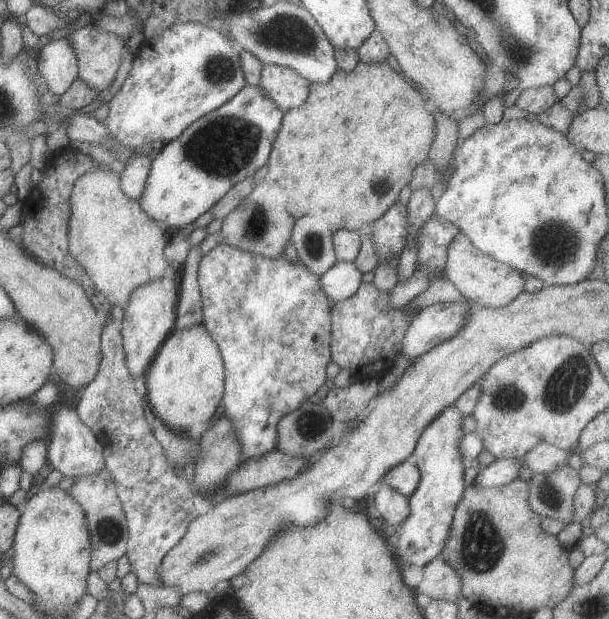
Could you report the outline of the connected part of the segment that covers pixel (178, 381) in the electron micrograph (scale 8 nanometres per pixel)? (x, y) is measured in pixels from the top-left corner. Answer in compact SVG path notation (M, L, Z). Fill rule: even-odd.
M204 323L188 327L188 329L174 329L170 332L155 355L154 361L151 362L145 380L147 385L145 401L168 427L188 432L194 423L212 418L223 398L225 367L220 349L210 337Z

